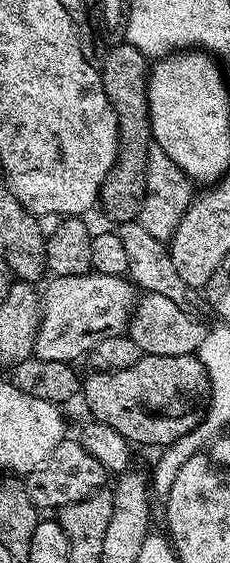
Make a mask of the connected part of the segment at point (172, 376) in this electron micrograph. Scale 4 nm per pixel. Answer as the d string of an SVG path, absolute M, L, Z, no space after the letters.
M142 354L141 359L135 364L131 364L122 370L98 370L90 373L90 378L86 377L83 382L83 399L85 398L85 406L93 413L92 417L100 423L105 423L119 433L130 444L138 442L141 446L157 446L156 448L164 448L170 446L175 440L179 440L183 436L187 436L197 428L197 423L203 417L203 407L206 405L209 397L209 377L205 372L205 365L202 364L197 354L184 354L183 356L155 356L154 354Z

